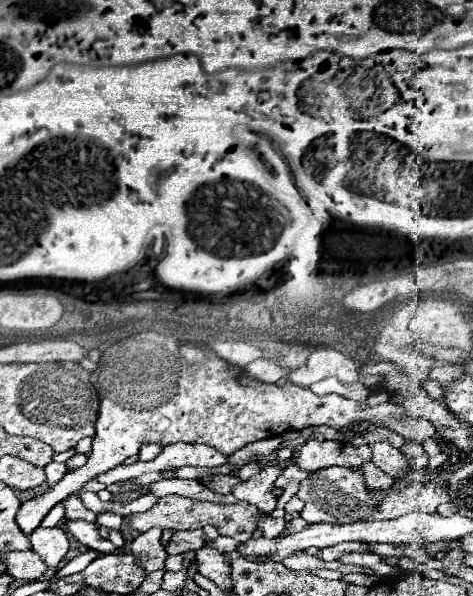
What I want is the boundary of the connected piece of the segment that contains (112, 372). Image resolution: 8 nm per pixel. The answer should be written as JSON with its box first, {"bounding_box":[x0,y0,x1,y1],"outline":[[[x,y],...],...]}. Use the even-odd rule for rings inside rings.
{"bounding_box":[17,332,435,534],"outline":[[[141,332],[115,342],[103,352],[99,368],[91,374],[101,398],[93,454],[85,466],[67,472],[59,484],[49,488],[49,492],[21,504],[17,512],[17,526],[25,534],[31,534],[43,522],[53,504],[81,490],[81,486],[97,474],[119,466],[129,456],[135,456],[147,442],[161,446],[175,442],[209,444],[217,452],[229,456],[229,452],[235,452],[245,444],[309,426],[331,426],[335,430],[343,430],[353,422],[375,422],[399,432],[407,440],[425,440],[435,434],[433,424],[427,420],[417,420],[417,424],[407,426],[403,420],[407,416],[407,408],[403,404],[385,402],[369,406],[367,400],[357,402],[339,394],[317,396],[309,388],[301,388],[291,382],[285,382],[285,386],[279,388],[251,378],[243,368],[231,366],[219,356],[205,360],[205,364],[185,364],[185,360],[177,356],[177,344],[181,342],[173,336]]]}

